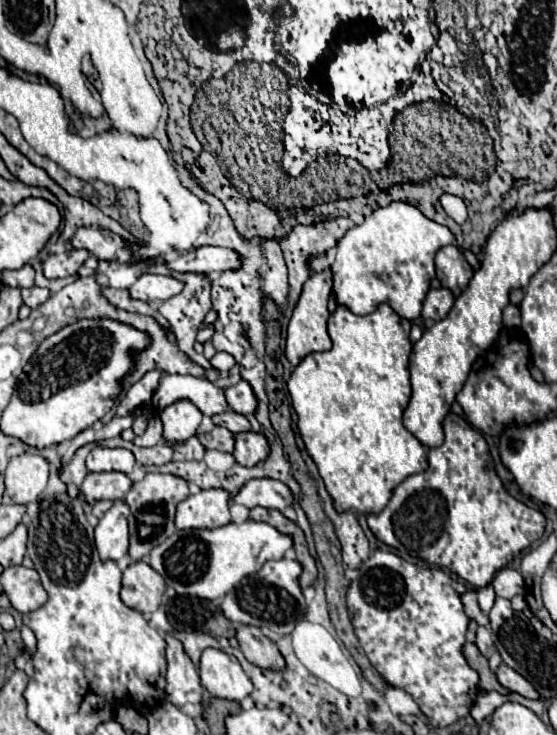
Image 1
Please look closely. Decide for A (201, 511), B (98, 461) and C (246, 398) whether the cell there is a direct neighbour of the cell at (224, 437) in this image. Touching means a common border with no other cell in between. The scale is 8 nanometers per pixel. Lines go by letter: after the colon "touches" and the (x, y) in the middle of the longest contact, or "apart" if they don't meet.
A: apart
B: apart
C: apart

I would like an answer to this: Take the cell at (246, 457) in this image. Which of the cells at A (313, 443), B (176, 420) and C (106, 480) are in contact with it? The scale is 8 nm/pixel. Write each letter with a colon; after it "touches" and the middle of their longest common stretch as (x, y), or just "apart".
A: apart
B: apart
C: apart

